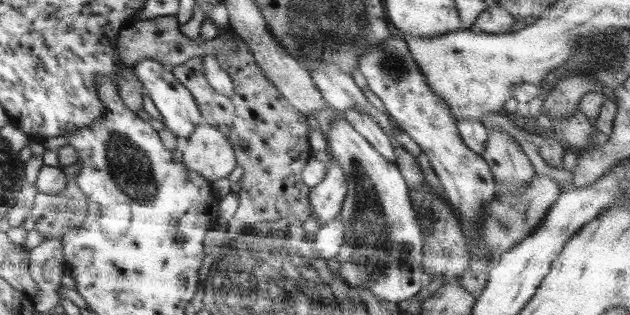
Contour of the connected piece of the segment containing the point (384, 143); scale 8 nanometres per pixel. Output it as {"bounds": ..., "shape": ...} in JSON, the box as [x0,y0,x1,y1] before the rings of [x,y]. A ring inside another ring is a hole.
{"bounds":[344,109,396,162],"shape":[[[346,109],[344,117],[388,162],[396,162],[391,140],[373,116],[356,109]]]}

